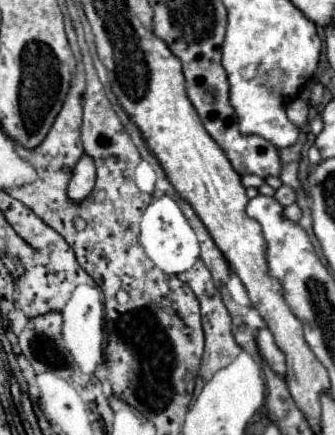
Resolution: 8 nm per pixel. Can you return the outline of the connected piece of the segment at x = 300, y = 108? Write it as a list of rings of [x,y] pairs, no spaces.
[[[293,99],[293,101],[287,105],[287,117],[289,117],[299,129],[305,129],[307,123],[309,123],[307,103],[301,101],[301,99]]]

